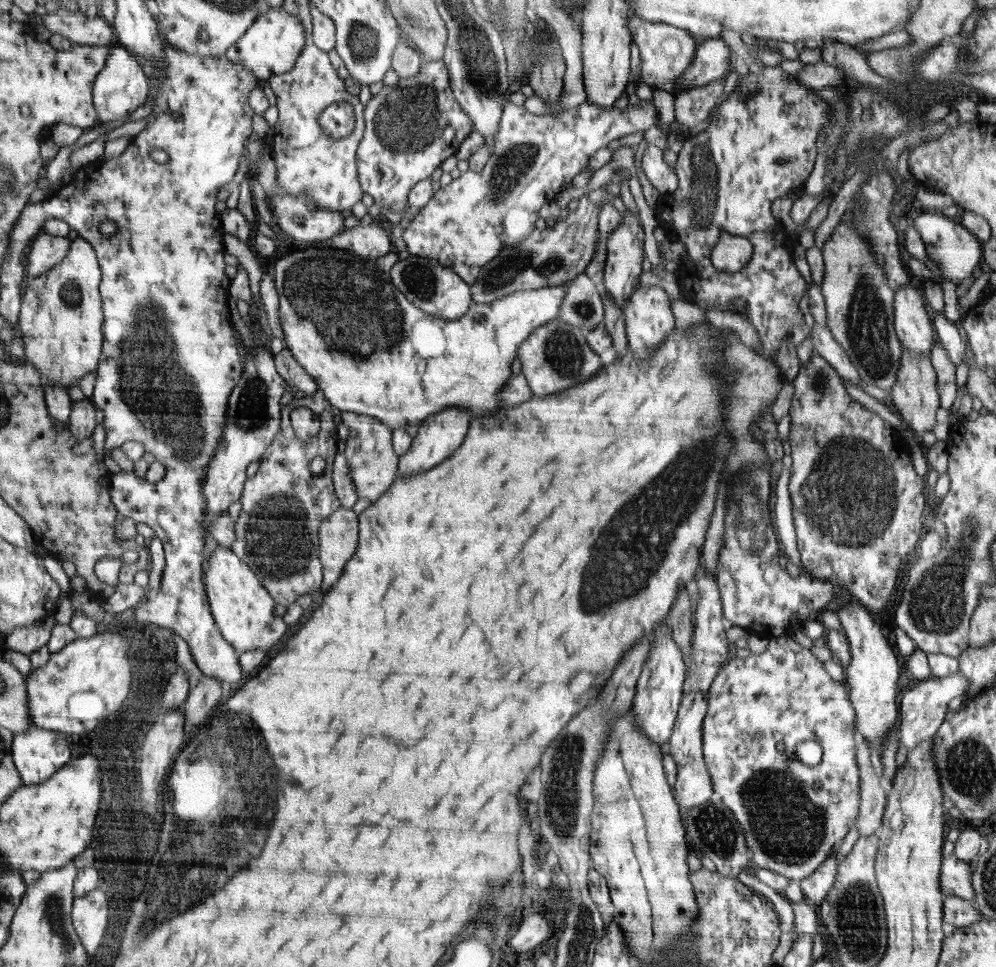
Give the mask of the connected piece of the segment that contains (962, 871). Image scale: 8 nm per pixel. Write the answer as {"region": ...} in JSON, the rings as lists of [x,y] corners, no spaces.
{"region":[[[953,852],[943,854],[939,887],[944,897],[958,896],[964,900],[973,900],[974,887],[970,863],[960,860]]]}

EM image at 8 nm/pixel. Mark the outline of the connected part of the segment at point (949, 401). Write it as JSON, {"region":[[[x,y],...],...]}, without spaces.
{"region":[[[936,339],[931,348],[931,363],[937,374],[937,391],[940,406],[950,410],[957,397],[959,386],[955,373],[955,364],[948,358],[945,346]]]}

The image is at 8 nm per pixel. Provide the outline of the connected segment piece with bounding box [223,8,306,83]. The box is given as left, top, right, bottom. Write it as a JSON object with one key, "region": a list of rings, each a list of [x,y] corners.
{"region":[[[271,8],[261,14],[253,26],[232,47],[228,48],[223,56],[228,61],[239,63],[254,73],[262,83],[272,76],[293,71],[302,47],[306,46],[305,42],[304,27],[300,23],[300,18],[290,15],[283,8]]]}

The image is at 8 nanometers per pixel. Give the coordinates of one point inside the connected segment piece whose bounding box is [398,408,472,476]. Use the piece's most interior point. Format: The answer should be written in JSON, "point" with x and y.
{"point":[438,436]}

